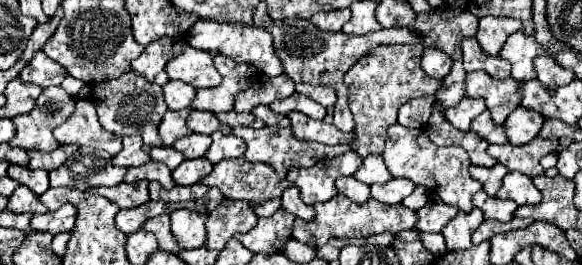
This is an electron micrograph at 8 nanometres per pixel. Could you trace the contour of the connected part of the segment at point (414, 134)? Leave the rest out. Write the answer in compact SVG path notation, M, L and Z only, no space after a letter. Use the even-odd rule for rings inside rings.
M393 125L387 129L387 143L383 153L385 165L389 173L399 179L411 179L417 185L423 185L431 191L435 191L447 205L457 207L463 213L469 213L473 209L471 197L483 189L483 185L469 175L469 157L463 147L437 147L429 141L429 135L425 129L407 129L401 125Z

